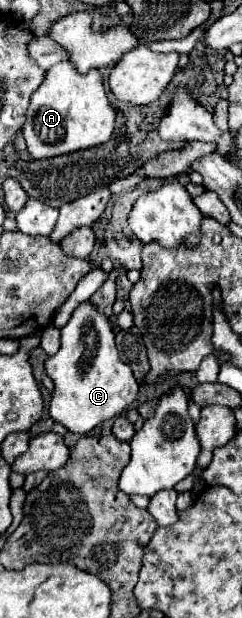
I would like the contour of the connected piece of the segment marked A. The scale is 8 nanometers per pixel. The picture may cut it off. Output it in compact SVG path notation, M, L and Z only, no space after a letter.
M58 62L46 72L44 84L30 98L22 136L30 156L34 160L42 160L108 142L114 132L114 120L116 110L106 98L100 70L90 70L86 76L82 76L74 72L70 64Z

